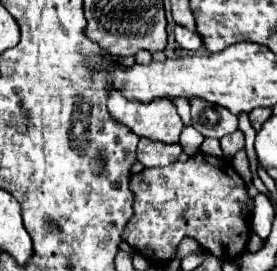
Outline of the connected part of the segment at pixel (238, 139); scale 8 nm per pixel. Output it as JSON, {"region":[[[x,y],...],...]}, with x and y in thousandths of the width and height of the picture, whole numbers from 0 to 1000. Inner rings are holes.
{"region":[[[845,483],[838,498],[801,506],[794,535],[801,535],[801,579],[830,587],[830,579],[852,572],[852,557],[881,550],[881,491],[874,483]]]}

